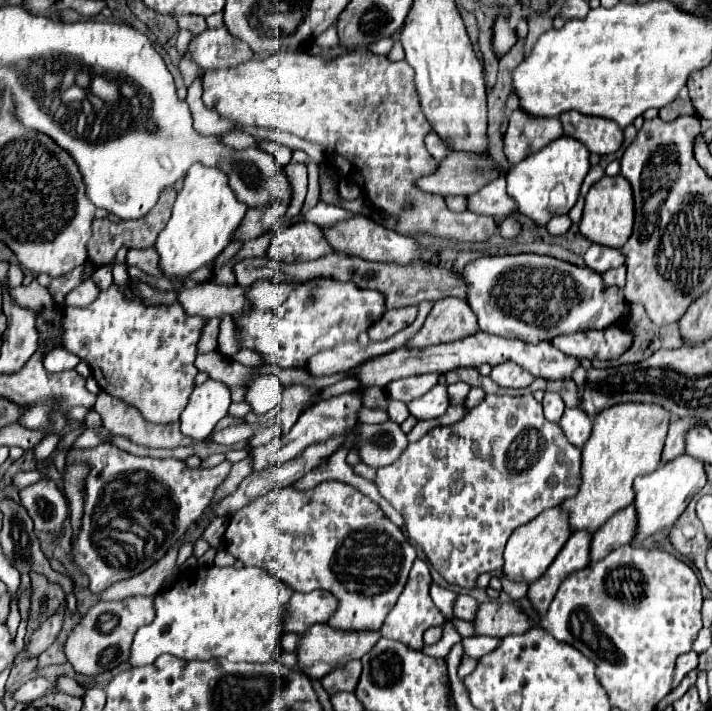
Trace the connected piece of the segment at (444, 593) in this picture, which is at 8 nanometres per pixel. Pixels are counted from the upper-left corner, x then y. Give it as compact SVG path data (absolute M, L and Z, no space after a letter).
M432 583L430 593L432 593L434 603L440 607L440 611L442 611L444 615L452 615L452 603L454 603L454 599L456 599L456 593L450 591L450 589L440 587L438 583Z

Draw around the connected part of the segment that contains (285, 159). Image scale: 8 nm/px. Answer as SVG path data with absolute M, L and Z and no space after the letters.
M259 141L258 148L274 156L277 163L285 167L291 159L292 151L284 145L278 145L275 142Z

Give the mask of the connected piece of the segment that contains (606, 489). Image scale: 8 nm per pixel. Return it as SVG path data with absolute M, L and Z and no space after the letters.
M628 403L612 405L594 419L594 429L582 447L582 485L576 497L566 499L560 509L568 513L572 531L594 533L614 513L634 501L632 481L658 469L660 453L664 447L670 413L660 405Z

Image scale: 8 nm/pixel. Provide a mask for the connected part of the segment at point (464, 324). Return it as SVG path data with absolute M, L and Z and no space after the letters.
M444 297L434 303L422 329L412 337L410 347L434 343L452 343L478 331L478 319L472 307L456 297Z

